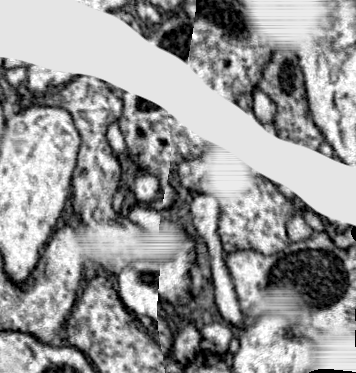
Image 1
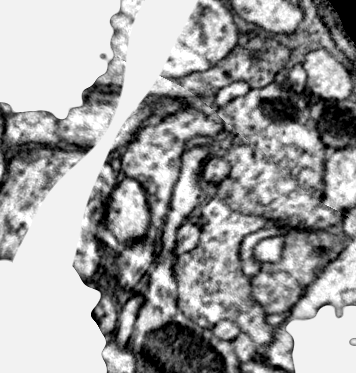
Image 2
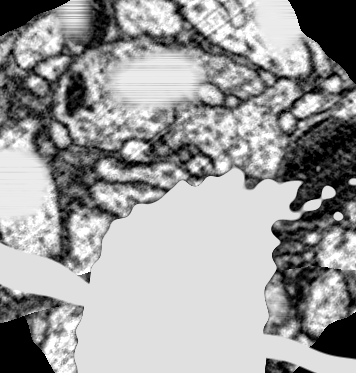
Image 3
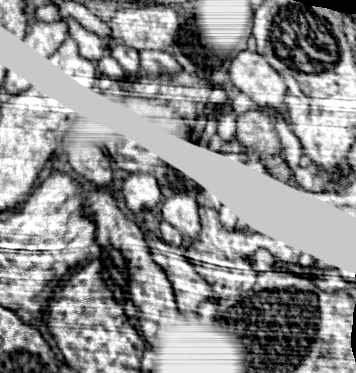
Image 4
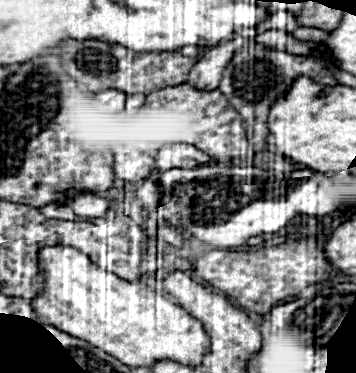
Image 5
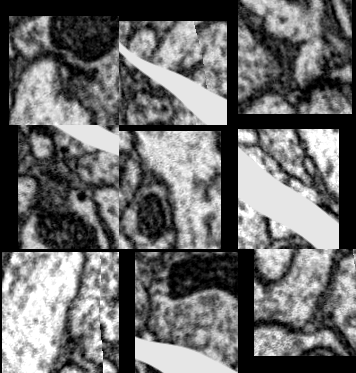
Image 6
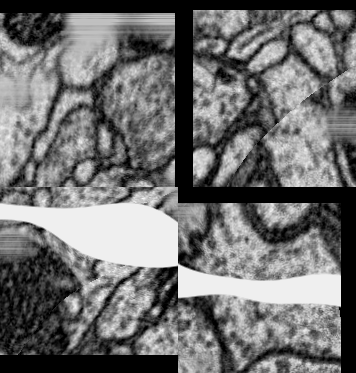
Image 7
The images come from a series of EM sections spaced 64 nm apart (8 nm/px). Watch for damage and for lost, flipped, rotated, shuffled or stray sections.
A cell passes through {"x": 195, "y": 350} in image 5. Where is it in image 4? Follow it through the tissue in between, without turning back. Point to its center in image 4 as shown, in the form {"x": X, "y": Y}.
{"x": 28, "y": 129}

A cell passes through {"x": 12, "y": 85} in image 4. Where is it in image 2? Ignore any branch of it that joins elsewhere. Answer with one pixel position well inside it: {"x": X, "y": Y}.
{"x": 266, "y": 9}

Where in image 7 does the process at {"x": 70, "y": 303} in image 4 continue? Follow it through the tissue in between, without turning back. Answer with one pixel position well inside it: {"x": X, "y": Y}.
{"x": 184, "y": 358}

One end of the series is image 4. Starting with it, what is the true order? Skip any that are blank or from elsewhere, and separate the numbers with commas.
4, 7, 3, 2, 1, 6, 5

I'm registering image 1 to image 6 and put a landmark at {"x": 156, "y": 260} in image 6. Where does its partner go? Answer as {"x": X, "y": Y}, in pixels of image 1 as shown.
{"x": 148, "y": 21}

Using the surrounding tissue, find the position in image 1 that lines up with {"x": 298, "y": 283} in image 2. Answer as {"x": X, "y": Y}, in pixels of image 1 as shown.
{"x": 301, "y": 109}

